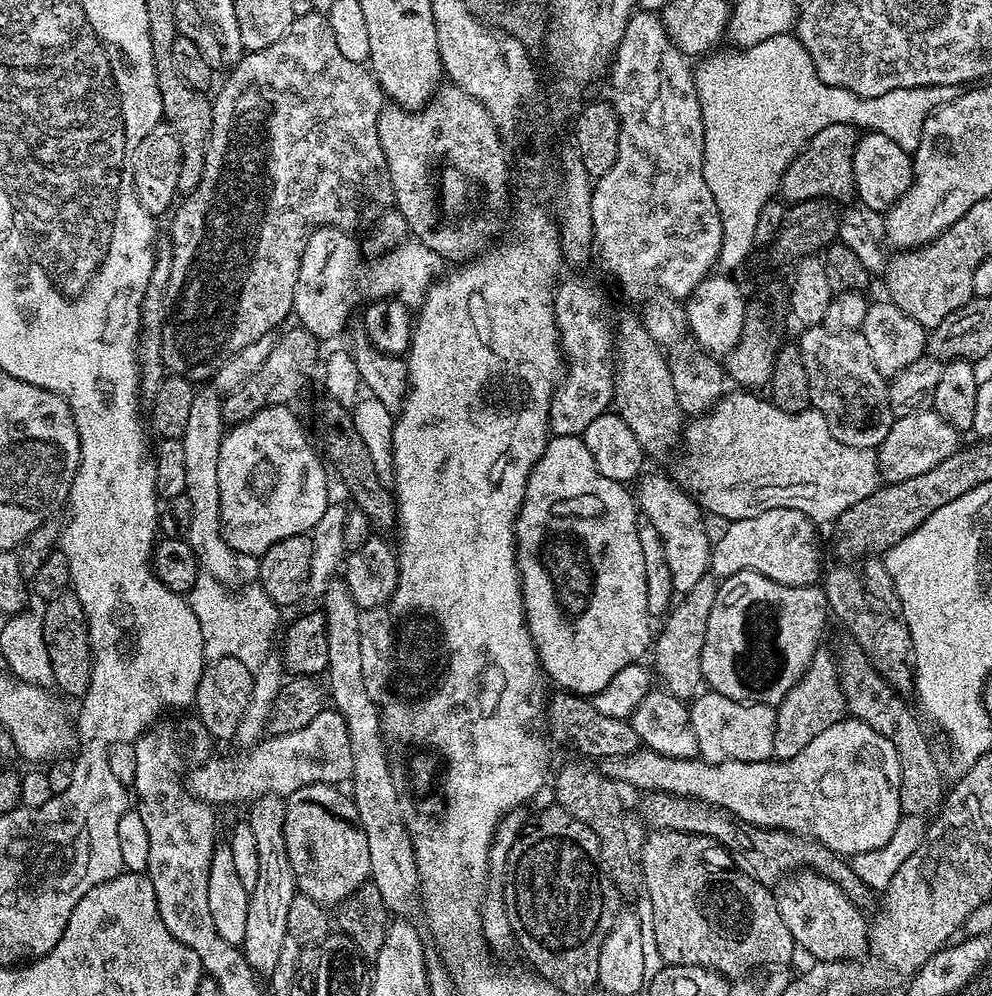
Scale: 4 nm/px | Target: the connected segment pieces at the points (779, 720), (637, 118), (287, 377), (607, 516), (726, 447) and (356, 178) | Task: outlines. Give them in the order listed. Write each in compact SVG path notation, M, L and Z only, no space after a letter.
M817 651L810 667L805 670L804 677L797 682L782 698L776 708L776 729L774 730L773 757L777 760L789 760L798 754L798 750L806 750L822 730L834 726L834 722L845 719L846 705L840 689L840 673L835 659Z
M640 11L629 16L607 77L606 96L620 123L618 158L592 185L592 238L605 270L626 291L656 289L684 302L715 269L722 250L722 218L704 177L704 127L694 68L664 29L663 19Z
M293 326L281 340L277 339L270 350L270 358L238 390L227 393L223 397L223 418L227 425L240 424L250 418L258 410L278 406L279 404L291 405L292 399L304 388L308 380L308 371L316 364L316 347L318 341L315 336L308 333L305 328Z
M552 436L546 450L534 466L530 478L526 482L526 494L516 516L516 565L520 571L520 589L524 592L524 617L528 623L530 638L536 647L540 659L540 667L547 679L557 685L557 689L575 692L578 696L591 698L600 692L626 666L637 663L644 651L654 644L654 628L650 623L646 606L646 562L642 558L642 542L638 542L636 533L636 517L638 505L633 493L627 487L602 474L598 466L594 466L594 458L590 450L586 450L583 439L578 436Z
M732 391L721 396L711 412L689 419L682 432L684 453L676 468L681 480L679 483L709 517L717 516L720 520L731 522L754 518L768 510L789 508L800 510L815 522L834 522L843 512L850 510L854 502L870 498L870 494L881 487L876 452L838 442L838 438L830 434L826 418L822 418L815 408L810 406L805 412L783 412L772 405L771 399L764 397L763 400L755 391Z
M323 11L308 12L297 15L296 21L290 26L290 30L282 38L278 38L278 42L274 42L274 46L266 46L266 50L254 50L253 52L244 52L240 59L235 61L232 73L224 80L224 85L220 89L215 89L216 96L211 97L212 101L212 133L208 139L208 149L204 155L204 169L202 170L202 178L198 182L198 186L194 191L187 193L179 201L178 207L175 209L176 217L172 220L172 237L170 243L172 246L172 265L170 266L170 282L164 291L164 309L166 310L166 318L162 326L162 362L165 369L173 376L185 376L190 381L199 382L199 380L211 381L216 375L216 371L226 363L234 354L238 354L238 350L242 350L242 346L250 346L250 342L261 340L262 337L269 335L287 316L293 315L292 303L294 302L294 282L298 282L298 266L300 259L304 253L304 243L308 241L311 233L318 228L342 228L345 230L356 230L352 228L364 228L367 224L375 225L385 212L393 207L392 183L390 182L390 170L388 169L388 159L382 150L382 142L378 138L378 118L380 111L386 106L386 97L380 91L380 84L376 77L364 64L358 62L350 62L350 58L345 58L338 50L338 42L334 42L334 30L330 30L330 22L327 15Z

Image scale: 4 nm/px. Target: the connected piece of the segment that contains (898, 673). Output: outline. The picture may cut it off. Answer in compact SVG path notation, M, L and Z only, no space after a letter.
M865 558L859 562L836 562L822 576L824 597L833 617L844 623L851 639L870 658L870 662L886 678L891 688L908 694L914 688L914 673L910 663L912 643L902 614L900 599L883 559Z

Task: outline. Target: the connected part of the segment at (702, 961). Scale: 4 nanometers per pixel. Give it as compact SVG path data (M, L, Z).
M665 828L647 834L644 845L638 848L638 872L642 877L642 888L648 891L648 904L652 907L650 940L656 943L656 952L664 959L665 965L712 968L725 978L740 978L757 968L791 965L798 945L786 922L782 922L778 902L769 885L760 884L739 868L729 866L724 849L709 836Z

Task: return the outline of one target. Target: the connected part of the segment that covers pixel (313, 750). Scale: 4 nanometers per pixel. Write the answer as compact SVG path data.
M325 710L313 718L302 730L294 730L290 734L278 734L261 739L260 743L247 749L245 756L236 756L233 760L208 760L201 768L187 773L186 787L190 795L204 801L208 805L236 804L239 800L251 802L259 796L278 794L287 798L294 790L302 790L302 786L311 784L343 785L352 774L352 747L350 734L346 730L346 722L335 710Z

